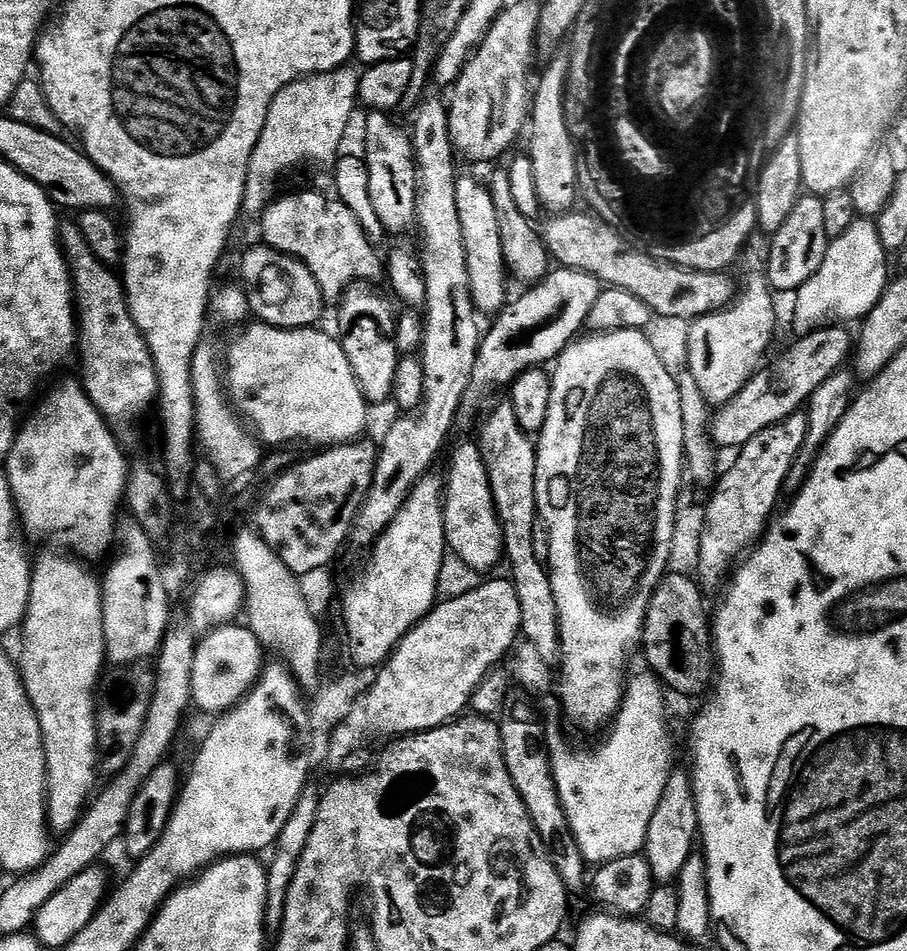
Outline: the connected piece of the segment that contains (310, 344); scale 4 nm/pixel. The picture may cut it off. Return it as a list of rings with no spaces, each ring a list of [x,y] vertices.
[[[263,322],[255,323],[249,323],[241,336],[233,338],[232,345],[224,352],[222,369],[223,395],[248,424],[252,423],[251,431],[265,445],[296,444],[301,440],[304,444],[335,446],[361,439],[368,424],[370,405],[354,378],[354,370],[350,370],[350,362],[346,362],[339,339],[319,332],[321,329],[316,326],[283,329]]]

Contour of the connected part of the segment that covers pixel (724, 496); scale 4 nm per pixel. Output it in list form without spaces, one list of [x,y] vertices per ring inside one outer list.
[[[797,410],[785,420],[762,430],[762,434],[754,434],[754,438],[750,438],[750,442],[746,442],[743,448],[739,449],[737,456],[740,457],[717,482],[716,489],[708,500],[708,508],[703,509],[706,526],[702,530],[698,576],[705,585],[718,583],[727,572],[732,559],[736,555],[739,557],[764,535],[777,511],[780,487],[788,484],[788,475],[796,465],[807,433],[808,413]]]

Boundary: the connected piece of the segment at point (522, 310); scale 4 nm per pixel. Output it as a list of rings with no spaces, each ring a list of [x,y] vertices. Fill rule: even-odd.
[[[557,267],[549,271],[540,283],[524,290],[516,301],[513,299],[493,319],[497,320],[492,329],[483,333],[472,371],[473,381],[477,385],[489,384],[492,388],[500,388],[503,384],[505,387],[518,379],[522,372],[547,365],[547,360],[548,363],[555,361],[581,335],[601,290],[600,279],[596,276],[573,268]]]

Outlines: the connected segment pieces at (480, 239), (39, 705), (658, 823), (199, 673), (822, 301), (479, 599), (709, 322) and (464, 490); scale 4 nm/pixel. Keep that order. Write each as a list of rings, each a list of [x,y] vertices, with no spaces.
[[[461,175],[457,179],[456,197],[458,218],[462,222],[462,242],[466,246],[466,266],[470,278],[472,301],[477,313],[499,313],[505,307],[509,296],[508,288],[504,285],[506,269],[502,254],[502,237],[498,235],[498,214],[494,214],[494,202],[490,198],[487,187],[481,181],[479,184],[472,176]]]
[[[44,552],[37,560],[35,557],[32,564],[28,612],[22,625],[24,649],[20,652],[20,660],[18,656],[20,681],[24,683],[26,694],[34,706],[44,739],[44,757],[48,763],[46,777],[48,823],[55,831],[57,828],[61,834],[75,828],[76,823],[80,821],[86,808],[86,801],[93,795],[92,787],[96,784],[96,776],[98,777],[94,691],[106,664],[106,638],[102,614],[104,589],[98,576],[87,568],[89,567],[87,563],[68,556]]]
[[[673,771],[666,782],[666,790],[662,790],[662,798],[658,798],[658,806],[654,810],[654,818],[650,818],[650,830],[646,830],[643,857],[648,861],[652,871],[652,879],[657,885],[672,886],[680,879],[682,866],[694,854],[692,847],[697,847],[700,823],[696,809],[696,795],[687,771]]]
[[[222,624],[197,643],[192,670],[192,704],[204,712],[223,714],[252,688],[262,671],[262,645],[247,626]]]
[[[856,219],[846,234],[829,243],[826,258],[822,266],[818,266],[814,278],[810,278],[810,282],[806,282],[795,293],[799,331],[807,334],[818,328],[840,326],[848,322],[844,320],[863,321],[888,289],[888,256],[889,253],[882,246],[882,238],[878,238],[875,219]]]
[[[485,579],[476,590],[470,591],[453,600],[441,599],[428,615],[421,618],[405,634],[395,651],[383,662],[377,674],[377,681],[368,692],[357,697],[356,703],[348,710],[348,717],[333,731],[331,759],[344,760],[359,750],[364,740],[371,736],[388,734],[403,738],[409,734],[428,732],[431,728],[443,728],[455,721],[463,708],[467,709],[476,687],[485,676],[512,648],[520,631],[520,603],[516,586],[511,579]]]
[[[763,271],[752,272],[744,280],[744,289],[739,289],[728,307],[689,323],[686,368],[692,373],[694,382],[698,382],[698,390],[702,390],[709,405],[730,402],[761,371],[760,359],[767,354],[776,332],[776,304],[772,296],[774,292],[767,275]]]
[[[479,443],[460,444],[452,452],[444,492],[444,526],[447,547],[477,572],[488,574],[502,560],[504,531],[496,513],[494,494]]]

